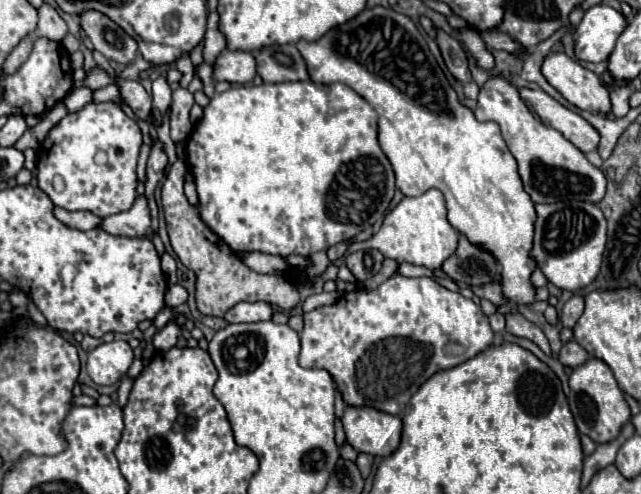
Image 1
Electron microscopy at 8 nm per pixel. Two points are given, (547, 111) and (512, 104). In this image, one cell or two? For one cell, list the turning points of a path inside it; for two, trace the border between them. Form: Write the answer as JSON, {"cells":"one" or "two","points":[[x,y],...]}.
{"cells":"two","points":[[520,86],[520,97],[535,113],[535,116],[548,127],[552,127],[552,129],[562,133],[570,143],[573,143],[580,151],[585,153]]}

